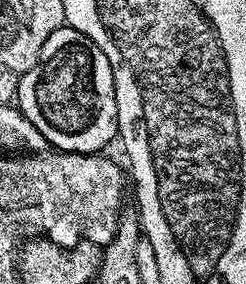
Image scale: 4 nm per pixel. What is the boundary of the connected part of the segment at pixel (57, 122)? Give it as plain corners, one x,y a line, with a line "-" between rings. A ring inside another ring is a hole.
58,27
45,41
37,65
20,74
17,106
56,151
94,155
116,142
117,97
109,57
72,27

